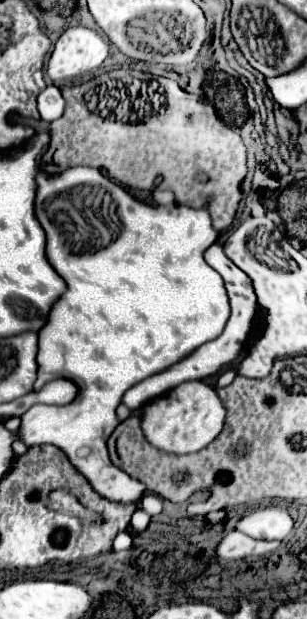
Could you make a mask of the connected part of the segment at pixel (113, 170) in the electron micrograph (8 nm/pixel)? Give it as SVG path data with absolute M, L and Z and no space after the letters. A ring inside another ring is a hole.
M118 68L100 74L80 86L64 86L62 96L66 100L64 114L50 124L50 150L54 156L46 156L44 170L48 174L54 174L56 166L66 170L68 166L84 164L106 170L116 184L126 188L152 190L158 180L158 188L172 190L176 202L184 206L200 208L204 206L204 198L210 196L214 228L218 228L218 232L226 232L232 226L242 200L240 184L246 176L246 146L240 134L226 126L208 102L202 102L196 94L180 90L174 80L136 72L132 68ZM198 172L204 174L204 180L196 180Z

